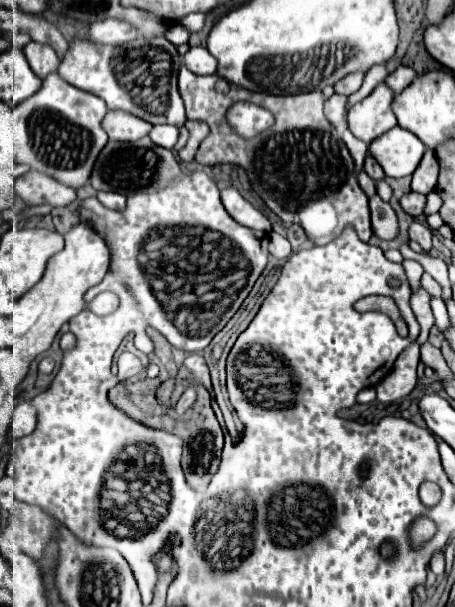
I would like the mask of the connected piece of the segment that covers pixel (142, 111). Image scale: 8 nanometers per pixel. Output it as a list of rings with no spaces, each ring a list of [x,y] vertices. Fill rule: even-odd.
[[[164,36],[154,38],[154,46],[152,40],[146,38],[138,38],[122,46],[92,44],[90,40],[74,38],[68,44],[58,74],[68,84],[100,96],[108,110],[124,110],[150,124],[174,124],[180,128],[188,118],[176,86],[178,70],[180,54]]]

